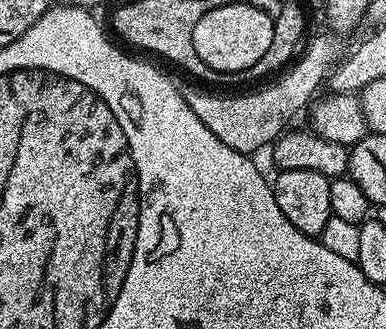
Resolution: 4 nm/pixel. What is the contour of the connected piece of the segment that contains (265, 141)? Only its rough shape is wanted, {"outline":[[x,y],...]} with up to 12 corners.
{"outline":[[316,37],[265,89],[185,88],[190,111],[234,151],[271,146],[337,64]]}

